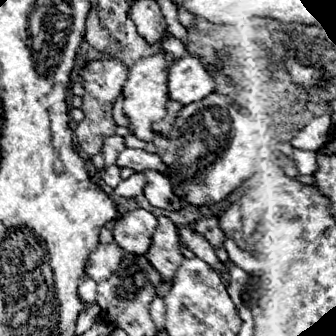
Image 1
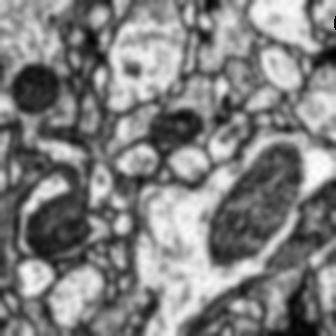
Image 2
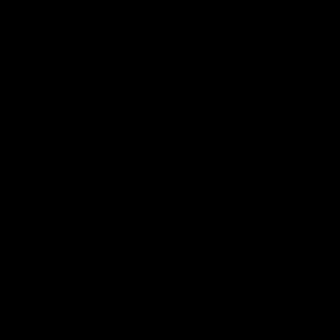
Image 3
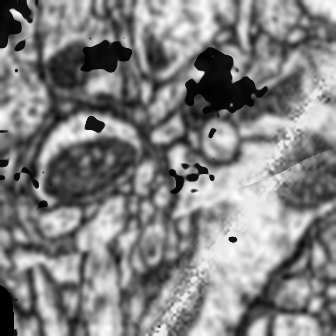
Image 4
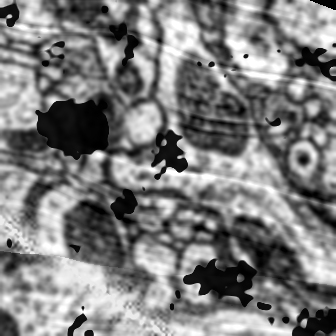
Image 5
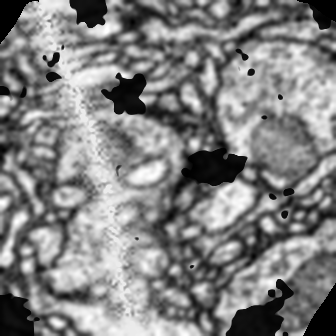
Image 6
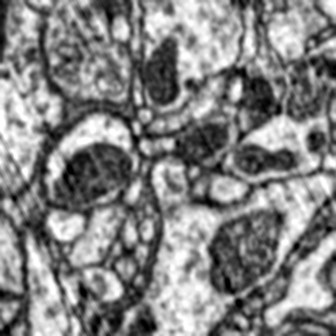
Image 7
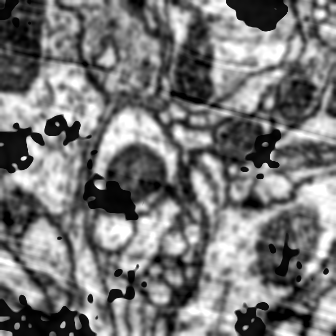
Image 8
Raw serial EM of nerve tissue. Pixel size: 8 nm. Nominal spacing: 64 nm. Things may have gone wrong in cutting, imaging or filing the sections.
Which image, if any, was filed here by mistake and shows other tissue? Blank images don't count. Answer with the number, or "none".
6

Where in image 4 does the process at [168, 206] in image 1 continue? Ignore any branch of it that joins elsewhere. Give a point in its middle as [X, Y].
[145, 173]

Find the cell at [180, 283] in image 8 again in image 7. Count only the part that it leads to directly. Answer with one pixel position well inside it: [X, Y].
[126, 266]

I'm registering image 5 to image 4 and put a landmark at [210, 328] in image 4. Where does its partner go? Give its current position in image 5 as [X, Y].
[310, 247]

